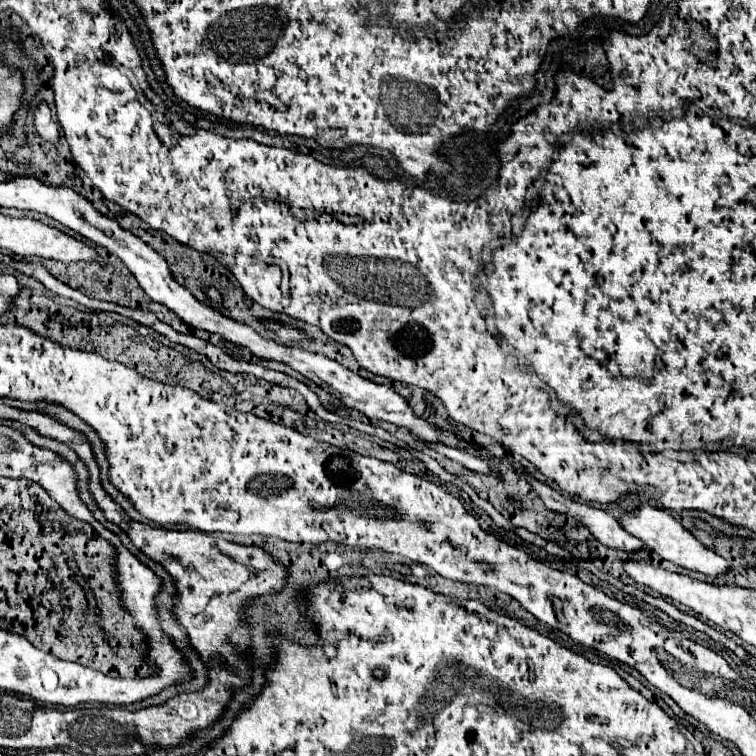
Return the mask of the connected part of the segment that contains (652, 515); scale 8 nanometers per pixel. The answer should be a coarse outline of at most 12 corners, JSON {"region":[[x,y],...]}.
{"region":[[648,506],[618,518],[660,558],[706,576],[728,562],[668,512]]}

